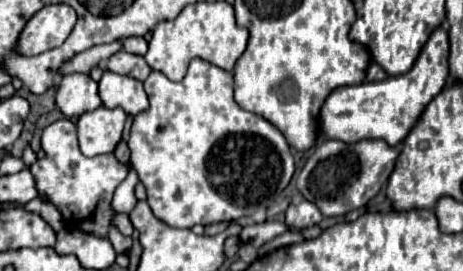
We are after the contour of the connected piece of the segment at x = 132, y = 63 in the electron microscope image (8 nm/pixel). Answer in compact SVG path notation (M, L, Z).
M118 51L116 55L112 55L106 61L104 67L108 71L120 73L120 75L128 75L128 77L134 77L138 81L144 81L150 75L150 71L152 71L142 55L132 55L132 53L126 53L126 51Z

